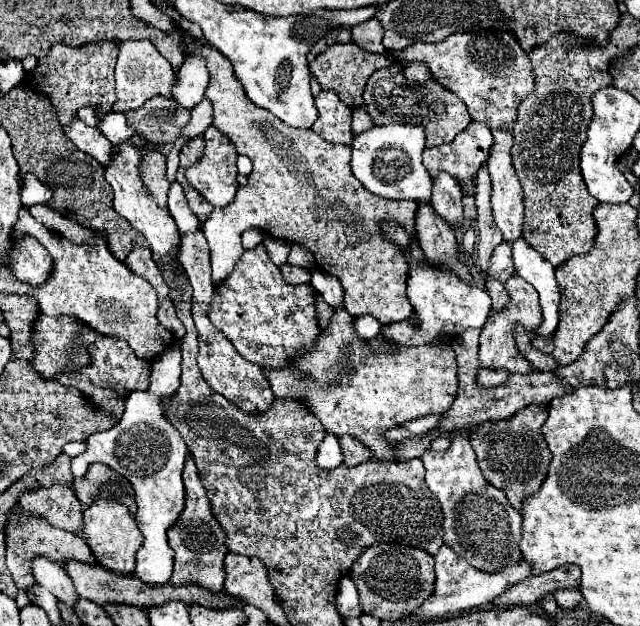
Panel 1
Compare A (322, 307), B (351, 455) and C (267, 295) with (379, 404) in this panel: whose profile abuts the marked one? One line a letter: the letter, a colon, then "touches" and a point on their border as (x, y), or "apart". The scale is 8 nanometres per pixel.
A: touches (330, 320)
B: touches (359, 441)
C: touches (297, 355)

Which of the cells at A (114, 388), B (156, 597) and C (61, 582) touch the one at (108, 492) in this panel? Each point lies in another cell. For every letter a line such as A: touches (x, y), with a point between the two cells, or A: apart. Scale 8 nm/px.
A: apart
B: apart
C: apart

